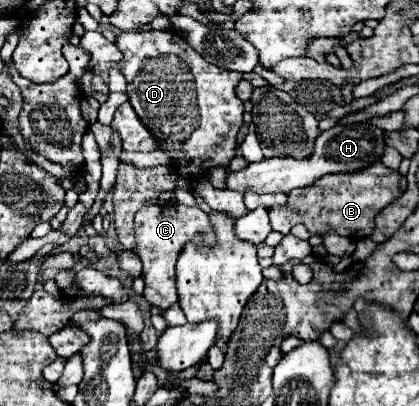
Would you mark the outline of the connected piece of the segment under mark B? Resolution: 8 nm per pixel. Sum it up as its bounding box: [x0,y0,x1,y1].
[270,164,402,238]

